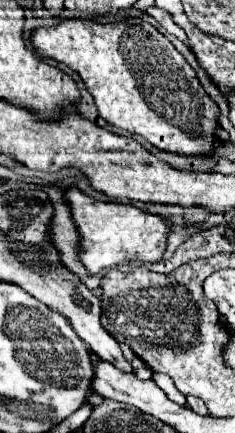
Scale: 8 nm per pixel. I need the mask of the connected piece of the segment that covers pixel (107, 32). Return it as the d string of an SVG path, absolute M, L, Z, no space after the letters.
M127 18L123 22L99 24L95 20L69 20L51 28L39 28L33 34L35 50L53 58L73 72L77 72L93 96L99 116L109 124L143 136L159 150L183 154L183 156L211 156L215 150L215 130L219 126L219 108L199 84L195 70L175 50L175 46L141 18Z

